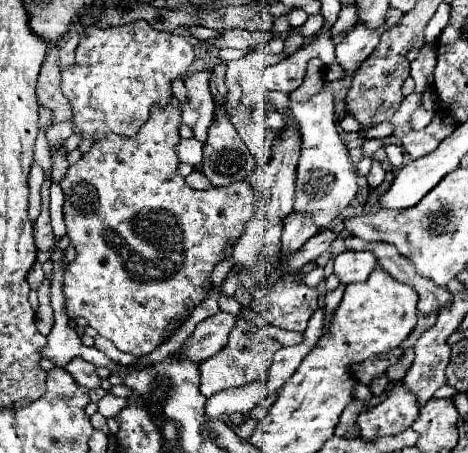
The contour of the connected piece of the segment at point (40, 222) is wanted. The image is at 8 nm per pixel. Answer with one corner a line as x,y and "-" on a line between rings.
44,181
44,185
42,185
42,215
34,223
34,239
36,239
36,247
40,251
46,251
54,245
54,233
50,227
50,207
48,207
50,191
48,189
50,189
50,183

